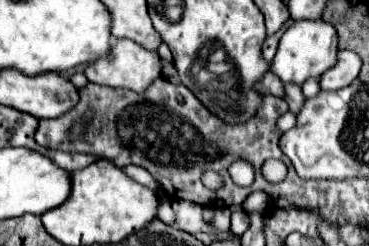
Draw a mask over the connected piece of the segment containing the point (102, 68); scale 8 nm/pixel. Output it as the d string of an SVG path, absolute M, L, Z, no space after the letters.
M116 40L114 48L108 56L96 60L92 66L86 66L84 74L90 82L96 82L100 86L112 86L112 88L126 88L132 92L144 92L154 80L162 76L162 64L158 52L150 52L142 46L138 46L132 40Z

